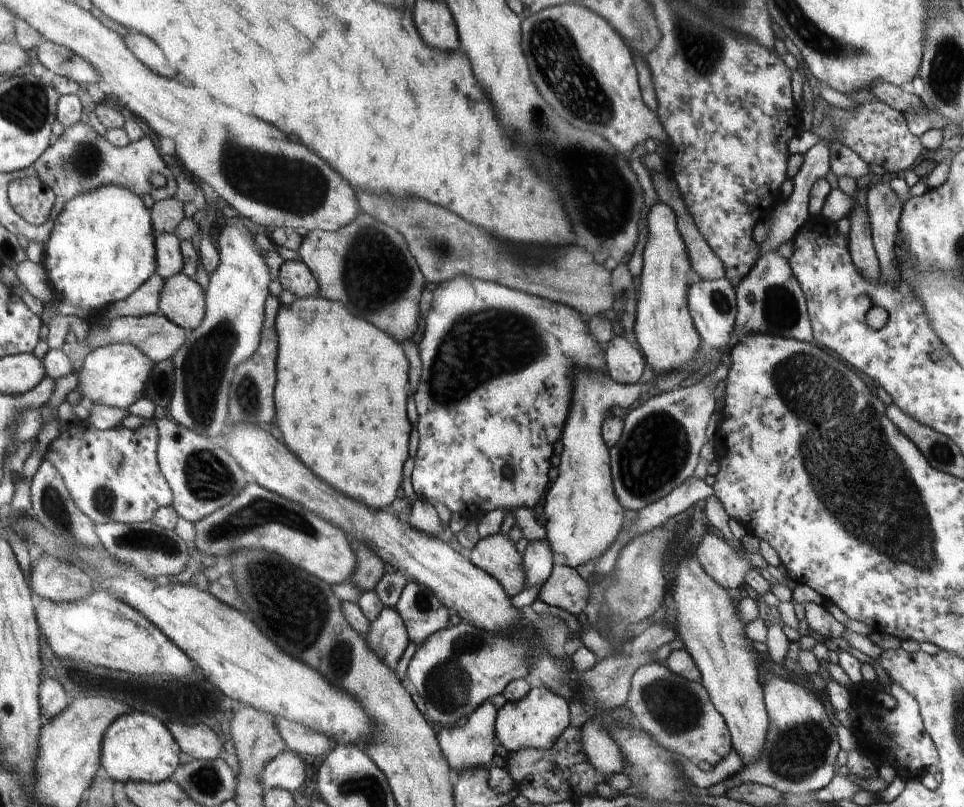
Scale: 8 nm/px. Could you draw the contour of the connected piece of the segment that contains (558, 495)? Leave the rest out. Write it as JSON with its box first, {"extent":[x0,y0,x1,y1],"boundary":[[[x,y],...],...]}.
{"extent":[543,346,722,568],"boundary":[[[706,346],[697,359],[697,364],[688,371],[656,375],[647,384],[634,383],[621,385],[606,373],[576,373],[573,385],[573,402],[570,418],[563,434],[563,452],[560,464],[555,470],[556,478],[552,488],[548,490],[543,505],[543,524],[547,534],[546,540],[554,555],[561,555],[572,568],[582,566],[586,562],[597,561],[604,552],[612,546],[616,536],[622,530],[624,510],[620,506],[618,496],[612,490],[613,478],[610,478],[611,455],[610,448],[604,442],[602,426],[604,419],[610,413],[611,406],[628,407],[640,394],[653,386],[659,386],[661,391],[677,387],[679,382],[688,376],[702,370],[704,366],[714,368],[722,364],[721,353]]]}

